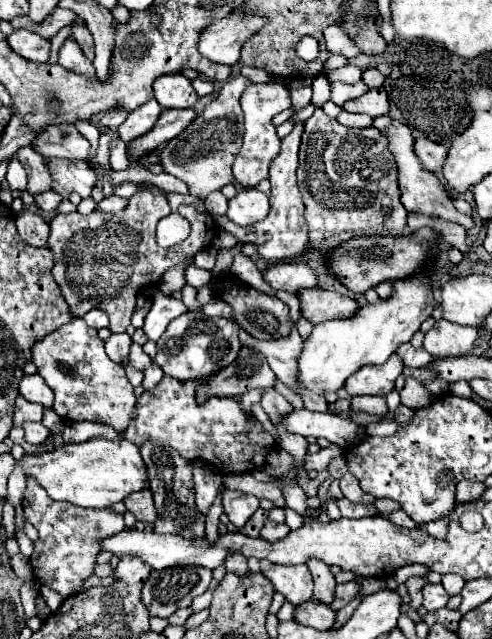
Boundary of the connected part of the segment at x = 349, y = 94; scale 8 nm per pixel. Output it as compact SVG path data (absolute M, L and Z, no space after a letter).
M331 82L331 100L337 106L343 106L347 100L359 98L361 94L365 94L369 88L363 82L355 82L355 84L345 84L345 82Z

